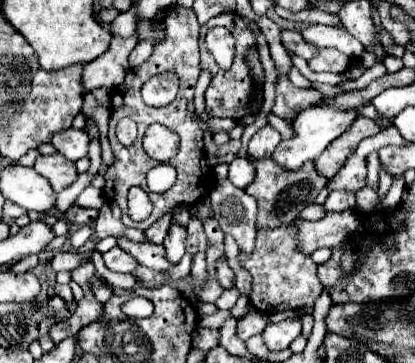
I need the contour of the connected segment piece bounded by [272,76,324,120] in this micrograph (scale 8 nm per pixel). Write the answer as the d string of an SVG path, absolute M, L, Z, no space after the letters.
M278 76L278 82L276 82L276 104L274 104L272 112L278 118L294 120L300 110L312 108L314 102L322 102L322 98L324 96L318 90L296 88L288 80L288 76Z

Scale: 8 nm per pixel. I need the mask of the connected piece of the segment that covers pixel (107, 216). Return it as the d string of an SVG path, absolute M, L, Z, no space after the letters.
M106 202L106 206L100 208L100 214L94 224L97 238L106 236L128 236L134 242L146 242L146 234L142 230L126 228L120 218L120 208L114 202Z

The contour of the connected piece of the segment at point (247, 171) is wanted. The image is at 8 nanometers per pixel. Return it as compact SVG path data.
M236 158L230 164L230 172L228 172L228 180L238 186L238 188L246 188L252 180L254 180L254 164L248 158Z

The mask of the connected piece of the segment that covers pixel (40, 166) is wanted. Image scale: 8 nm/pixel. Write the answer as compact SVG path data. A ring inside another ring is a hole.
M54 154L54 156L40 156L36 160L36 166L34 170L38 174L42 174L44 178L50 180L52 188L56 192L68 188L76 178L78 178L78 170L76 170L76 164L70 162L68 158L62 158L60 154Z

